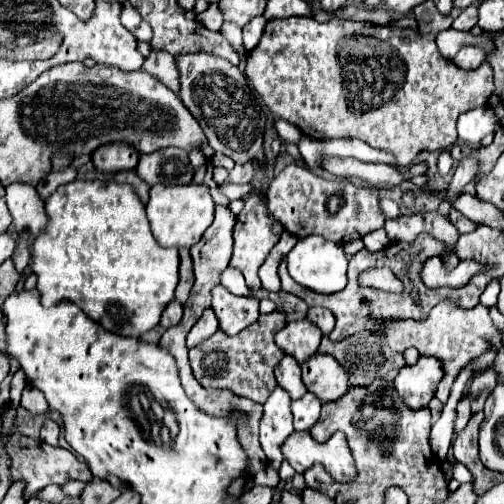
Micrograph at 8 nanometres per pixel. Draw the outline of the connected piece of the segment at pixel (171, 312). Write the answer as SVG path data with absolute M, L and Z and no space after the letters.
M173 300L173 302L167 304L167 308L165 308L159 324L163 328L171 328L171 326L175 326L179 322L179 318L183 318L183 304L179 304L177 300Z

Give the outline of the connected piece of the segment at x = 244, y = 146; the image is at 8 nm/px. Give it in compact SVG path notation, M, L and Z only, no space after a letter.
M181 54L175 56L181 90L179 96L189 112L195 116L203 132L207 134L209 146L225 156L231 156L237 164L257 160L263 164L263 128L265 114L253 98L245 76L229 60L213 54Z

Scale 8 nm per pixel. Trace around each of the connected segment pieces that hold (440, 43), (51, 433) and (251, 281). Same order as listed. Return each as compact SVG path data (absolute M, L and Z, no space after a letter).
M447 28L437 34L437 48L447 60L453 60L463 46L481 46L489 50L491 42L493 42L491 34L473 36L471 32L457 32L455 28Z
M47 420L41 430L41 440L51 446L59 446L59 432L61 432L59 424L55 420Z
M257 192L249 194L249 198L245 200L245 208L237 216L237 224L233 228L233 238L235 238L235 248L233 248L233 256L231 256L231 266L239 268L243 272L249 288L259 290L261 288L261 280L259 280L257 272L259 272L261 264L265 262L265 258L269 256L271 248L277 244L279 236L275 236L271 232L271 222L267 218L267 208L263 206L263 202L261 202Z

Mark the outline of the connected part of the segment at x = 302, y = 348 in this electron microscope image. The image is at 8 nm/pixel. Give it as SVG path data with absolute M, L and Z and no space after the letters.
M297 320L289 322L283 330L279 330L275 342L285 354L293 356L299 364L303 364L307 358L311 358L317 352L321 338L323 332L313 322Z

